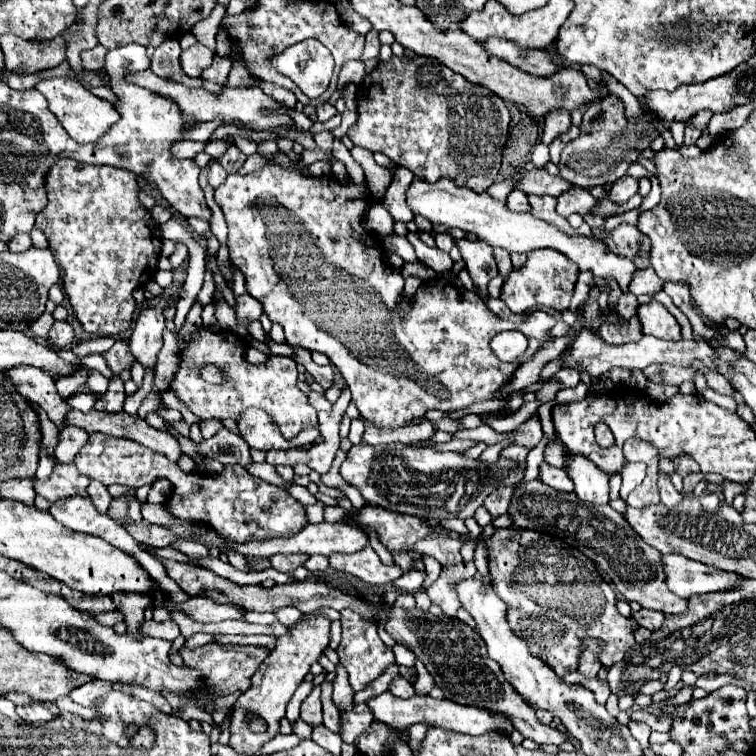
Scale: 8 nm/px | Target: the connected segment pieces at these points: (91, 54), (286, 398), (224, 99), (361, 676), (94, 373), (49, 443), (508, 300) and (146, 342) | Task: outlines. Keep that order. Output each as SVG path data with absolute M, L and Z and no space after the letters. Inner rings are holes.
M97 45L95 49L83 51L83 53L81 53L83 67L89 69L89 71L101 71L103 65L105 65L105 53L107 53L107 49L105 49L103 45Z
M207 327L193 335L193 341L171 381L169 389L195 413L201 421L205 419L237 419L247 407L265 409L279 425L285 439L297 437L307 427L317 427L317 411L309 405L307 395L297 387L297 363L289 357L269 357L261 365L245 361L247 341L231 331L211 331ZM203 363L213 363L223 369L227 383L211 385L199 375Z
M151 69L141 71L141 73L129 73L125 77L127 81L133 81L141 87L153 89L155 93L165 93L167 97L173 97L177 101L177 105L181 107L181 113L185 113L185 117L197 117L199 121L211 121L215 117L223 117L227 125L247 125L251 129L257 131L265 131L265 129L273 129L273 127L295 127L293 119L285 113L287 107L283 103L277 103L275 99L267 97L259 87L247 87L247 89L229 89L225 87L221 95L211 95L205 89L189 89L183 83L173 83L173 81L165 81L163 77L157 77ZM263 109L281 109L277 113L263 113Z
M345 609L345 611L341 611L341 623L343 623L343 639L339 643L337 655L341 659L341 665L349 673L349 683L351 683L353 691L361 691L373 679L377 679L391 663L395 663L395 657L393 657L393 651L379 639L375 621L361 621L361 617L357 617L357 613Z
M89 370L87 385L92 393L102 395L108 388L108 380L97 370Z
M37 409L37 413L41 417L41 431L43 431L41 447L45 447L45 449L49 449L53 453L55 445L59 441L59 429L57 429L57 425L53 425L53 421L49 421L49 417L45 417L43 409Z
M551 249L533 251L533 253L529 253L527 263L523 267L509 273L509 277L503 285L501 301L513 313L525 313L537 305L543 305L543 307L549 307L557 313L563 313L571 305L577 275L579 275L577 265L573 265L573 261L565 261L565 257L561 257L561 253L551 251Z
M145 307L135 323L131 335L131 353L143 367L153 367L157 353L163 345L161 333L165 329L165 317L161 307Z

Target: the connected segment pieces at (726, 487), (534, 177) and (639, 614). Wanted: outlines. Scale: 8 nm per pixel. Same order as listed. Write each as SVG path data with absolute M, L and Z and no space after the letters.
M723 481L723 483L719 485L719 489L723 491L723 497L725 497L725 501L727 501L729 505L733 503L733 497L735 497L735 495L747 493L747 485L739 485L739 483L733 483L733 481Z
M533 169L529 175L521 177L517 175L517 189L525 191L525 193L535 193L535 195L553 195L559 197L561 193L571 189L571 183L561 179L561 177L553 177L549 175L545 169Z
M639 609L639 611L633 611L631 617L637 617L637 623L649 631L653 629L659 629L663 625L663 619L665 615L663 613L657 613L657 611L651 611L651 609Z

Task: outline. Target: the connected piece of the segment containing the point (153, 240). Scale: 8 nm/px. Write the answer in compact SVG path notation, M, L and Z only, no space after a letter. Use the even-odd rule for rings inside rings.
M57 159L47 173L49 203L35 219L35 227L47 233L49 247L55 251L63 269L65 293L71 301L75 317L83 329L101 337L123 335L133 321L135 299L133 291L143 287L157 271L157 259L161 253L161 229L153 221L151 213L139 201L137 177L125 169L109 165L83 165L73 159Z

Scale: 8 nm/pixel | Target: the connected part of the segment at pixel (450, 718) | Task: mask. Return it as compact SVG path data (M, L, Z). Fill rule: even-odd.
M385 691L377 697L367 699L365 705L371 709L371 713L377 721L387 723L397 729L409 729L413 723L427 723L427 725L435 725L435 727L443 727L443 729L461 731L467 735L481 735L487 731L499 731L499 733L509 735L513 731L513 725L509 725L509 721L505 721L505 717L493 717L493 713L485 713L485 709L457 705L449 699L437 701L437 699L431 699L429 695L425 695L425 697L413 695L411 699L399 699L399 697L393 697L389 691Z

